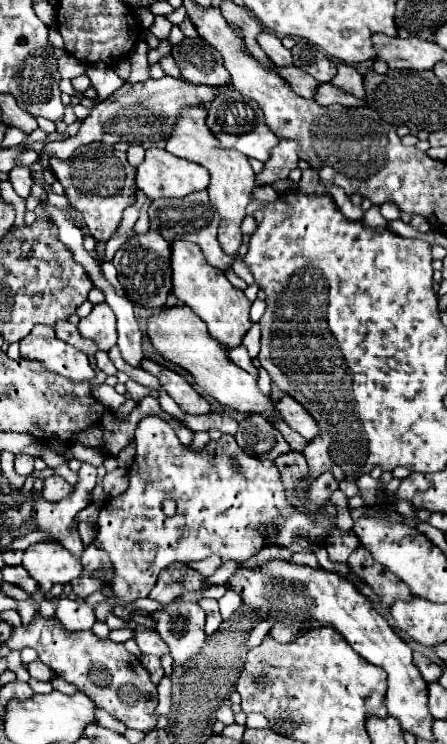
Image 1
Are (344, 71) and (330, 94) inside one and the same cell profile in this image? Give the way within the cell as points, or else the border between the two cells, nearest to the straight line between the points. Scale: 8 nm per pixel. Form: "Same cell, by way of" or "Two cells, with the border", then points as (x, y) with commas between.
Two cells, with the border (331, 83), (357, 98), (364, 99)

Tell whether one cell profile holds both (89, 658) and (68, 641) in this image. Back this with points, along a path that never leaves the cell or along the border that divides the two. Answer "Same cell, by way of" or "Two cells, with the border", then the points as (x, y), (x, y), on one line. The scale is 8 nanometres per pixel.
Same cell, by way of (73, 653)

